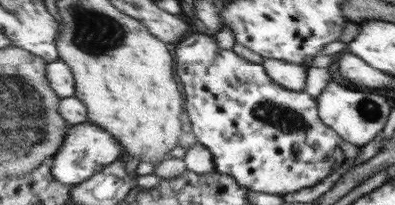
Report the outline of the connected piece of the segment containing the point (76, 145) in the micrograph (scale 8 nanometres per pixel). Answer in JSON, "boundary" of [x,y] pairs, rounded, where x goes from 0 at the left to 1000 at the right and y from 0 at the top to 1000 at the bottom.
{"boundary":[[[230,595],[208,600],[175,620],[154,737],[129,780],[134,795],[132,834],[159,898],[187,912],[225,878],[309,766],[314,766],[311,722],[294,663],[286,663],[271,629],[256,624],[251,610]]]}

